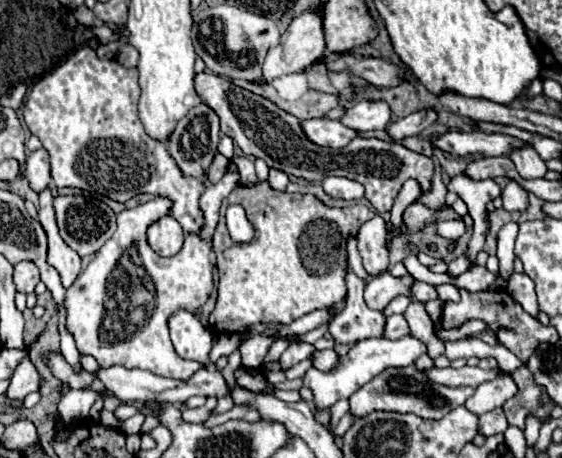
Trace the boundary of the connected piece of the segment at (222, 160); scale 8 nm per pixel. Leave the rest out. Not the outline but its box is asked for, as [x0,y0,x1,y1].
[207,154,227,182]

